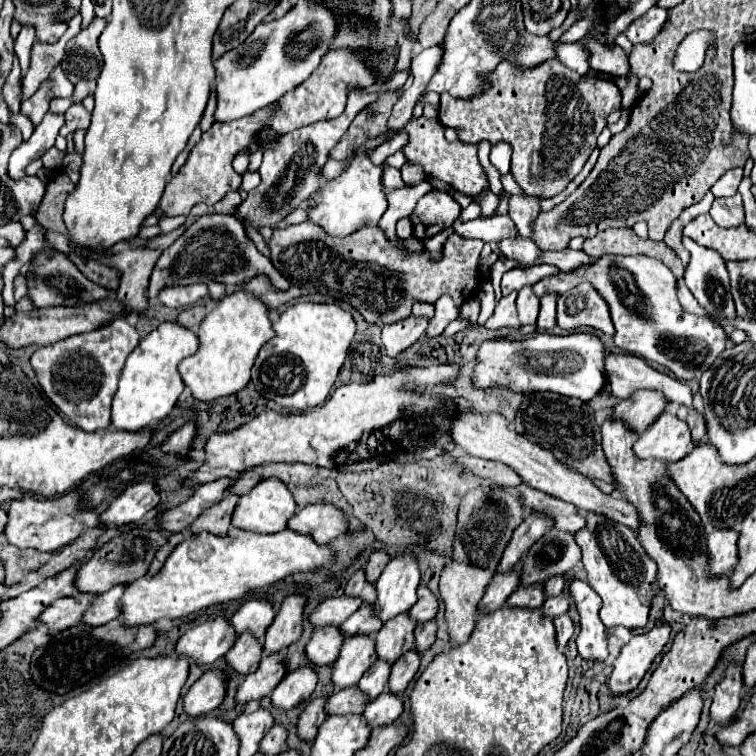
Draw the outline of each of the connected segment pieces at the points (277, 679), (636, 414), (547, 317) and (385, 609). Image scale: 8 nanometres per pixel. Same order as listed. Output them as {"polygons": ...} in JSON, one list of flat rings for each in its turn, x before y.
{"polygons":[[[279,653,263,657,257,671,247,675,245,681,239,685,237,697,235,697,237,703,245,705,245,703,249,703,253,699,261,699,261,697,269,695,281,683,285,673,287,673,285,659]],[[635,391,629,399,615,405,613,417,623,419,629,427,643,433,645,427,649,427,667,409,667,405,669,401,661,395,661,391]],[[555,291,541,297,541,311,537,317,537,329,553,329,555,327,555,301,557,301]],[[399,553,391,557,385,565,381,577,377,579,377,615,387,621,393,615,407,613,409,607,417,601,419,587,419,565,413,553]]]}

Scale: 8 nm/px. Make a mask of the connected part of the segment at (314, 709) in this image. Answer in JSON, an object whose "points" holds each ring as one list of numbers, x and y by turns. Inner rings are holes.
{"points":[[317,697,317,699,309,701,307,707,303,709,303,713,299,715,297,733,299,733,301,739,313,741,313,739,317,737,317,731,319,731,321,723,327,719,327,713,325,713,325,701,327,701,327,697]]}

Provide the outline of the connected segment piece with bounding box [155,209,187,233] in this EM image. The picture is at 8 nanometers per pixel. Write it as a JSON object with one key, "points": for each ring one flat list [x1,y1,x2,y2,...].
{"points":[[157,209,155,215,159,217,159,227,161,227,163,233,171,233,173,229,181,227,183,223,187,223,187,217,167,217,161,209]]}

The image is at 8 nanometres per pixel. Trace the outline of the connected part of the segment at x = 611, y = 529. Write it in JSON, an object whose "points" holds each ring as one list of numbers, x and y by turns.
{"points":[[587,515,587,525,575,533,577,545,583,553,583,565,587,571,587,581,593,591,603,599,601,621,607,631,615,627,639,629,647,625,649,609,653,601,653,585,657,575,655,561,645,553,641,541,633,531,605,519,603,515]]}

